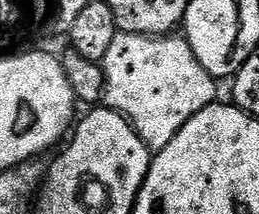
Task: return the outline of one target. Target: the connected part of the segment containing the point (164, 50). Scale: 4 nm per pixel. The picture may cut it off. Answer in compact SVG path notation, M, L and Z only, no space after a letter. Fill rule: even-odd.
M119 32L116 38L112 38L112 47L108 50L108 54L104 54L104 58L100 62L102 65L102 73L106 79L104 92L102 94L102 104L112 109L114 112L120 112L130 125L136 130L136 134L146 143L151 153L158 153L164 150L164 146L168 146L168 142L172 142L172 138L176 138L176 134L180 134L180 130L184 126L184 122L191 120L200 110L204 110L210 104L215 103L218 92L215 77L208 74L208 70L204 70L204 66L200 66L200 62L196 62L196 54L192 54L192 46L188 46L185 35L171 34L168 36L141 36L140 34L132 34L131 32Z

